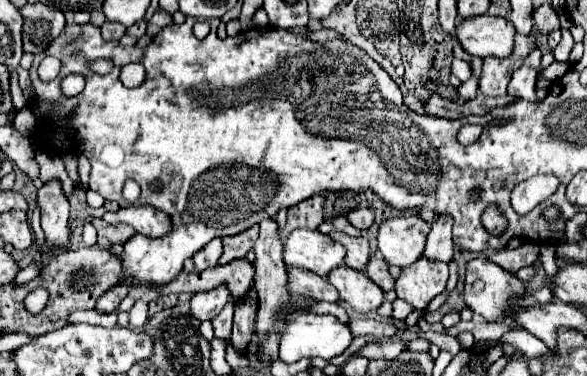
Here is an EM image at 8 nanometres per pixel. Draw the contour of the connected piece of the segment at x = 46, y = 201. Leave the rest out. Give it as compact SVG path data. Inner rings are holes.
M57 179L43 183L37 191L37 205L41 209L41 227L45 231L45 239L51 247L61 247L69 243L69 199Z

